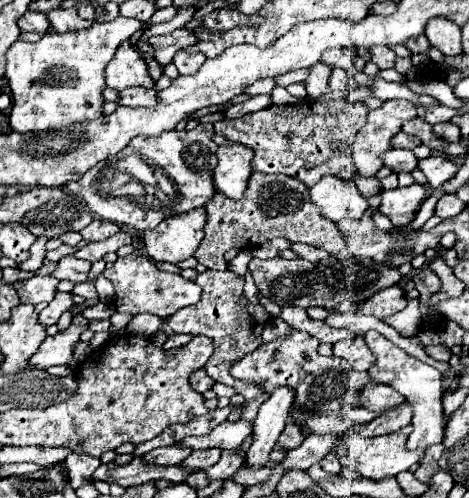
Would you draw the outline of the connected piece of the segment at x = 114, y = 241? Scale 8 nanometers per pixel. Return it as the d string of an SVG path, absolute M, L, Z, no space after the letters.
M118 232L118 234L110 236L108 240L82 246L82 248L76 252L76 256L80 256L82 260L88 260L88 262L96 262L96 260L102 260L106 254L116 252L120 246L130 244L130 240L132 240L132 236L130 236L128 232Z

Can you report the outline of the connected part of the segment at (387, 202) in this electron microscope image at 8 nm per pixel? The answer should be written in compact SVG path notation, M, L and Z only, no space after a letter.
M414 182L412 186L406 186L406 188L382 190L380 198L382 198L382 204L378 210L384 216L388 216L396 228L400 228L400 226L408 226L414 220L420 204L426 198L426 190L424 186Z

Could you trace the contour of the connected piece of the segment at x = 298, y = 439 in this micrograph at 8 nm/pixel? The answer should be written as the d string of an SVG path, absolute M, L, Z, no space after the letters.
M286 424L286 428L284 428L284 432L280 434L280 440L278 440L278 444L288 452L288 450L292 450L292 448L296 448L296 446L300 446L304 442L304 436L302 436L302 432L300 432L300 428L296 426L296 424Z

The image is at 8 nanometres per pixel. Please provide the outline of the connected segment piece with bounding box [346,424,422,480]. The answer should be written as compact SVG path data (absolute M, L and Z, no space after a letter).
M408 424L398 432L374 438L364 438L358 432L346 436L348 450L358 460L356 472L370 480L384 480L420 462L420 452L406 450L406 438L410 432L412 426Z

